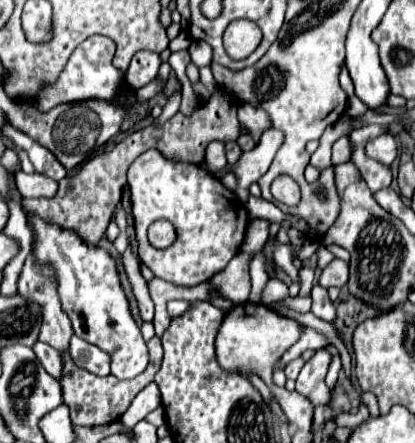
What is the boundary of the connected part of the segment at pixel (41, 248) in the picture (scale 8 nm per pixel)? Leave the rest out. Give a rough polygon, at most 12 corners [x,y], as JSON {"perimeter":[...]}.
{"perimeter":[[27,215],[77,337],[133,379],[149,353],[115,259]]}

